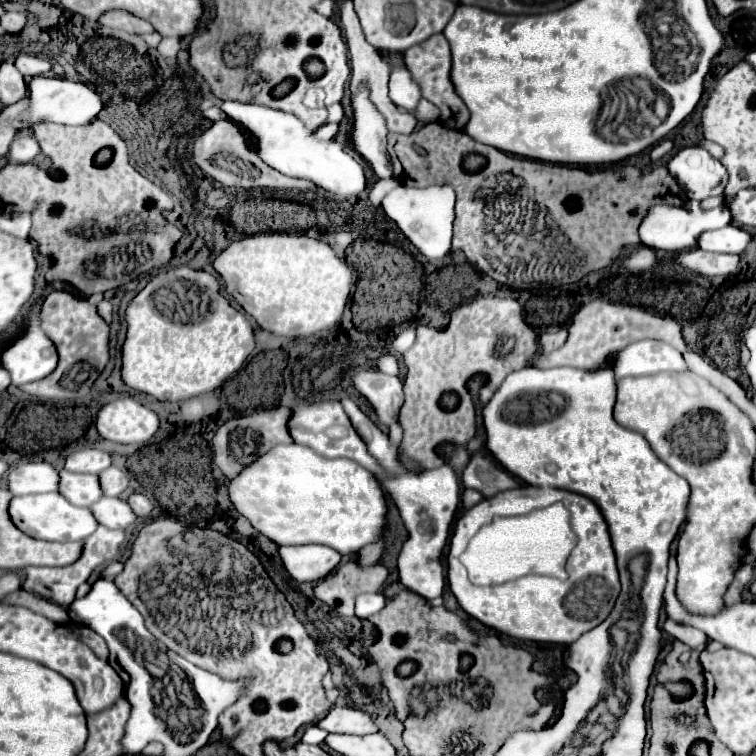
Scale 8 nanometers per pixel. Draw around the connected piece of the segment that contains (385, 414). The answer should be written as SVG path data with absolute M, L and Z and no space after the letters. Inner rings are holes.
M360 371L352 375L356 389L372 403L380 423L392 425L398 419L398 411L404 403L402 381L380 371Z

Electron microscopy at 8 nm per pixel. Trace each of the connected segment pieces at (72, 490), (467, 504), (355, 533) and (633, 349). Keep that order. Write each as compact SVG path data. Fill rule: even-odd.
M66 469L60 471L60 493L76 507L92 507L104 497L98 475L70 473Z
M464 489L464 493L462 493L462 507L464 507L464 511L468 511L476 503L480 503L482 499L484 499L484 495L480 491L476 491L476 489Z
M278 445L270 455L258 457L238 479L230 481L230 499L234 507L268 539L278 545L318 543L336 549L344 557L358 555L360 549L382 539L386 527L386 493L378 479L352 459L326 459L302 445Z
M640 341L622 349L614 361L616 379L622 377L640 377L640 375L656 375L656 373L680 373L688 371L688 365L680 351L662 343L662 341Z

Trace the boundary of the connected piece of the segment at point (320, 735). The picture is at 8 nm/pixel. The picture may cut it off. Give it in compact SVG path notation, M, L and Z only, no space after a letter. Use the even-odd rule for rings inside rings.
M310 725L310 727L306 729L306 733L304 733L302 741L304 741L304 743L320 745L326 737L328 737L328 731L324 731L324 729L322 729L322 727L318 727L318 725Z

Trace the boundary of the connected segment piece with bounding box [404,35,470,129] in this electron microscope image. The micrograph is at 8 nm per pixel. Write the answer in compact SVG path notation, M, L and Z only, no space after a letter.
M434 35L430 39L426 39L426 43L418 43L414 47L410 47L410 51L404 53L404 61L406 67L412 75L412 79L418 83L422 97L428 99L430 103L434 103L440 109L440 117L438 121L450 129L464 129L466 121L470 119L470 111L464 105L464 101L458 97L454 85L450 83L450 67L452 67L452 53L450 53L450 45L446 41L444 35Z

